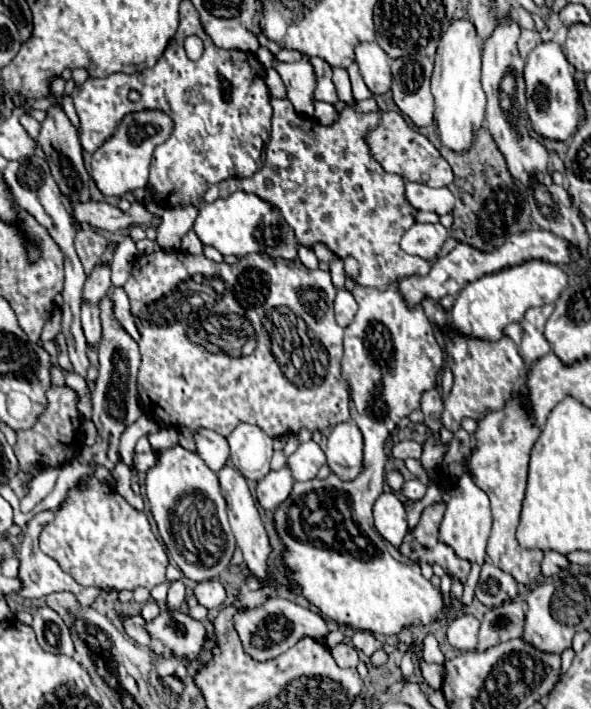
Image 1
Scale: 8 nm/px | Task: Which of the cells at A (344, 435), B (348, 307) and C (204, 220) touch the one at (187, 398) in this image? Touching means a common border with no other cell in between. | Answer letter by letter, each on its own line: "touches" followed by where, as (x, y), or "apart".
A: touches (337, 423)
B: touches (334, 314)
C: touches (269, 256)

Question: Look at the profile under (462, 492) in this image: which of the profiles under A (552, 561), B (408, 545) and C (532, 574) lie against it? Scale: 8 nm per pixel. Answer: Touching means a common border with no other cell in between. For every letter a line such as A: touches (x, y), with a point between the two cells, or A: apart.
A: apart
B: touches (447, 543)
C: touches (490, 509)

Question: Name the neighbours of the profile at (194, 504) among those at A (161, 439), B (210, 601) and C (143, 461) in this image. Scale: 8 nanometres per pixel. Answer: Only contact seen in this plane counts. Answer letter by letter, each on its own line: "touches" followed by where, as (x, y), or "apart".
A: touches (165, 447)
B: touches (204, 580)
C: touches (156, 460)

